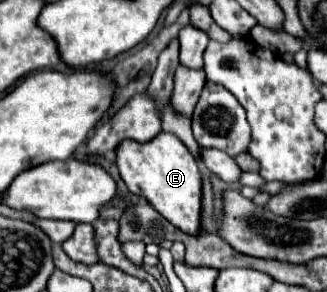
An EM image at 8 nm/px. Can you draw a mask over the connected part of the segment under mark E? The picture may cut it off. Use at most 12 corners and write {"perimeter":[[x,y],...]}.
{"perimeter":[[160,131],[116,147],[134,195],[184,233],[200,231],[200,171]]}

